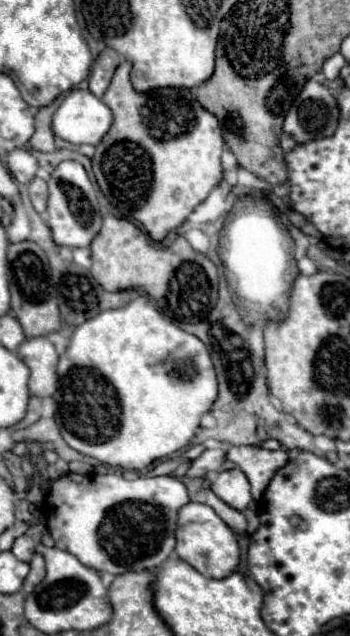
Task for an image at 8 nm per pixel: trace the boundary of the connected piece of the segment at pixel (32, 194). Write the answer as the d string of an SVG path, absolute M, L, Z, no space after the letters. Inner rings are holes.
M33 178L29 182L29 198L37 212L45 212L47 208L47 182L41 178Z

